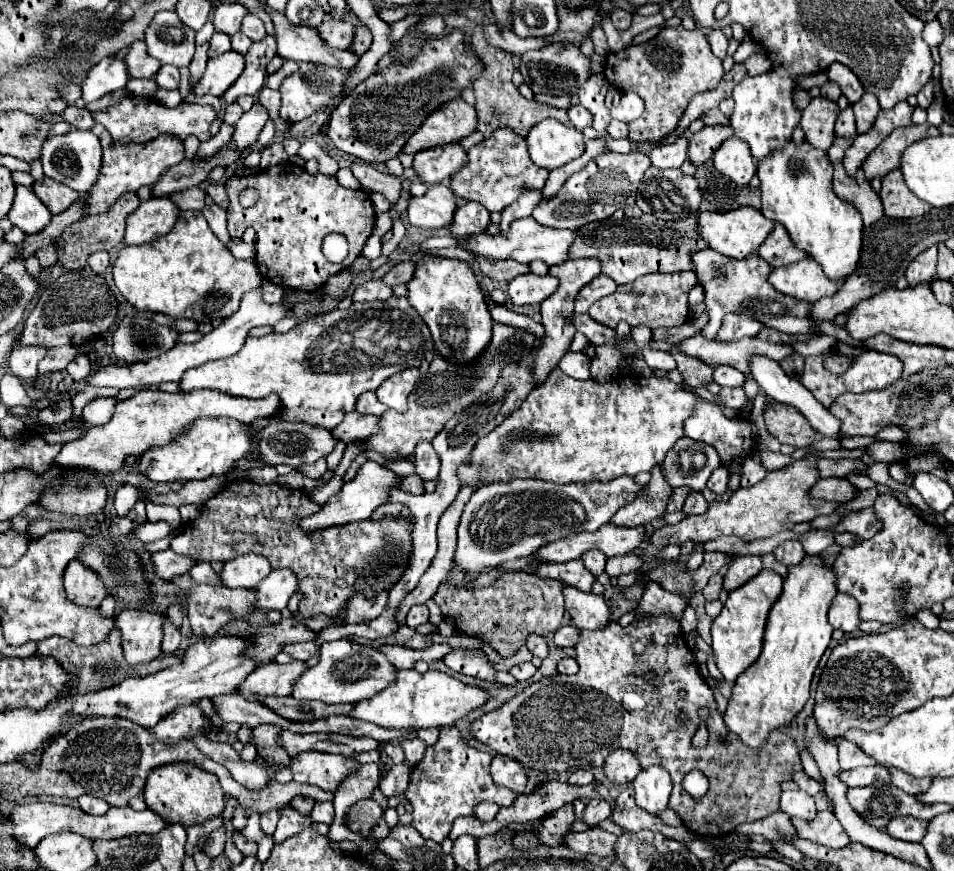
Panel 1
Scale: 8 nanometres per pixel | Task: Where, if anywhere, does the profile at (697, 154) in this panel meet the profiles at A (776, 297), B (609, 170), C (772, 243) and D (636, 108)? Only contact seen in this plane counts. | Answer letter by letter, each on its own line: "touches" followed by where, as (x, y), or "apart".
A: apart
B: apart
C: apart
D: apart

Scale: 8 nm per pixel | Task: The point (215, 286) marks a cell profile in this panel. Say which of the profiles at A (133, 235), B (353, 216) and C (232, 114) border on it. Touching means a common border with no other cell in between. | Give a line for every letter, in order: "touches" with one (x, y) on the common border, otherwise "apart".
A: touches (157, 237)
B: touches (257, 269)
C: apart

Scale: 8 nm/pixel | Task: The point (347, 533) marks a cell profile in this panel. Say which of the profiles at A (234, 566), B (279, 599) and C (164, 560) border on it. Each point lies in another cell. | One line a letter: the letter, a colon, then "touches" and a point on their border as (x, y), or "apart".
A: touches (252, 553)
B: touches (292, 571)
C: touches (183, 553)

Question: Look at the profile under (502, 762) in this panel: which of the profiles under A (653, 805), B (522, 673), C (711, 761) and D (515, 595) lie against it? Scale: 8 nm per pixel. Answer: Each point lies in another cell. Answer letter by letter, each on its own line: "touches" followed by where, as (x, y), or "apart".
A: apart
B: apart
C: touches (513, 758)
D: apart

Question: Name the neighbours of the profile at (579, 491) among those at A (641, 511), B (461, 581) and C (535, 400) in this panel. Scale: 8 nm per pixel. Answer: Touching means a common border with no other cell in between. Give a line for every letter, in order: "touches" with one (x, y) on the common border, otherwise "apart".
A: touches (627, 503)
B: touches (467, 568)
C: touches (555, 483)

